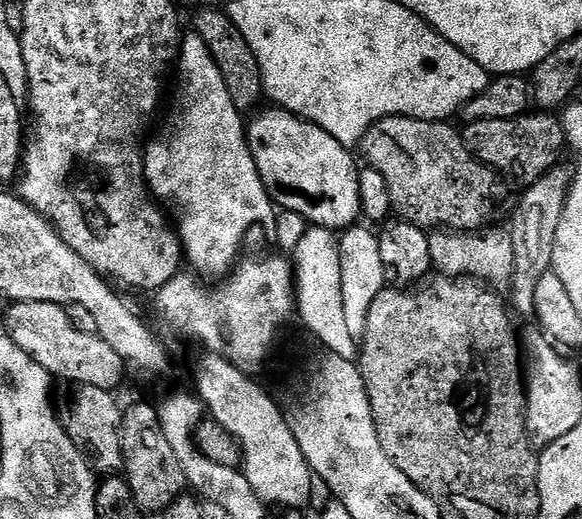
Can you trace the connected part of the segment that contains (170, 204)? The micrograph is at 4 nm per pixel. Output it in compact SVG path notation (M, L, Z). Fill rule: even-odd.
M199 36L182 37L178 72L179 93L171 117L156 136L154 133L146 141L143 172L151 195L165 205L168 213L175 212L173 220L186 263L191 263L200 277L223 278L240 259L239 247L247 231L262 220L274 221L277 208L261 182L251 147L247 145L244 117L233 106L225 78L221 78L209 46Z

